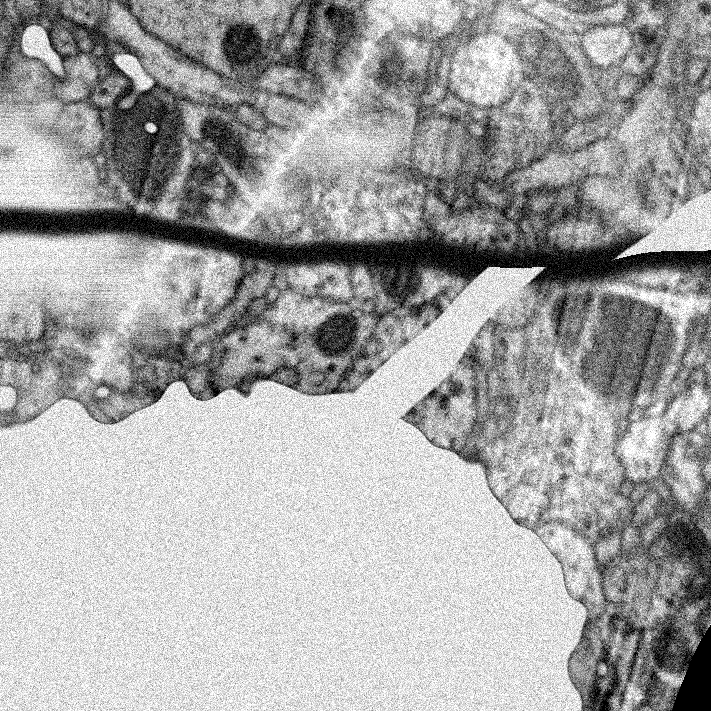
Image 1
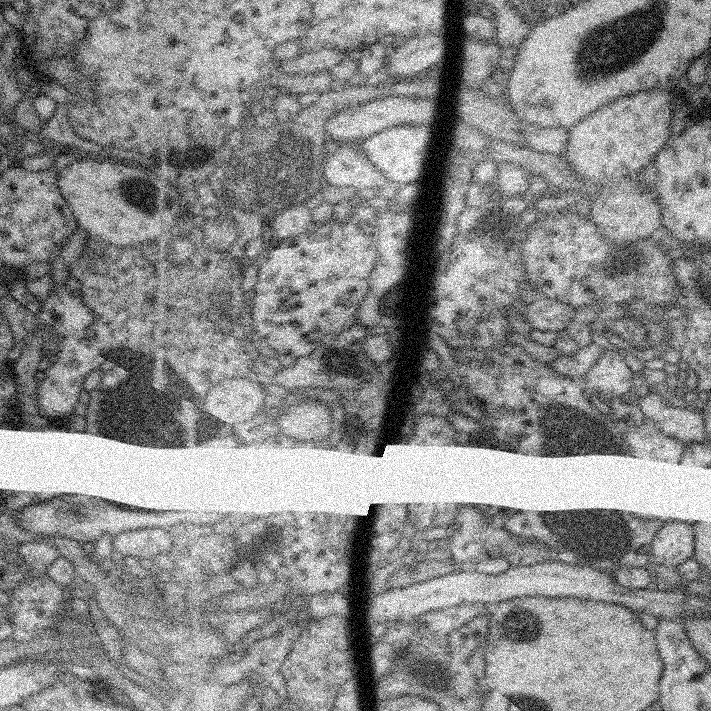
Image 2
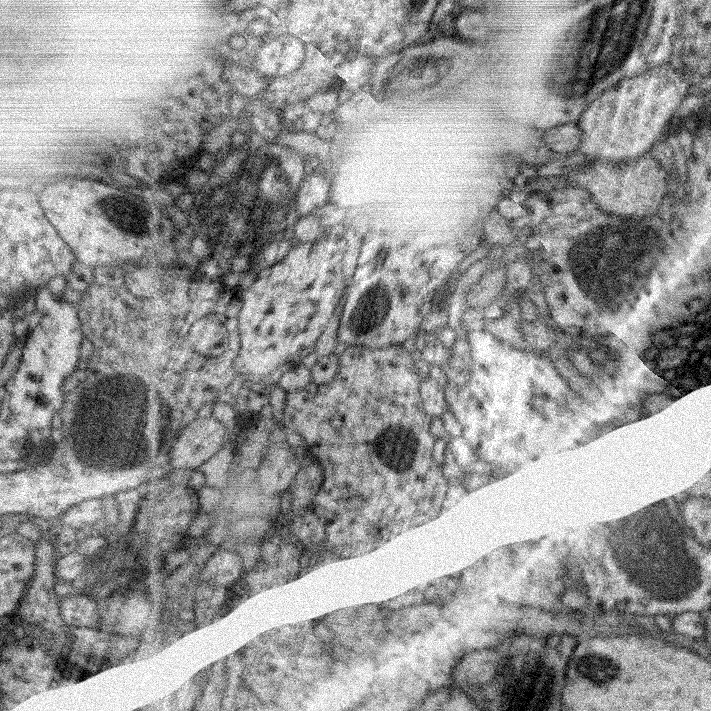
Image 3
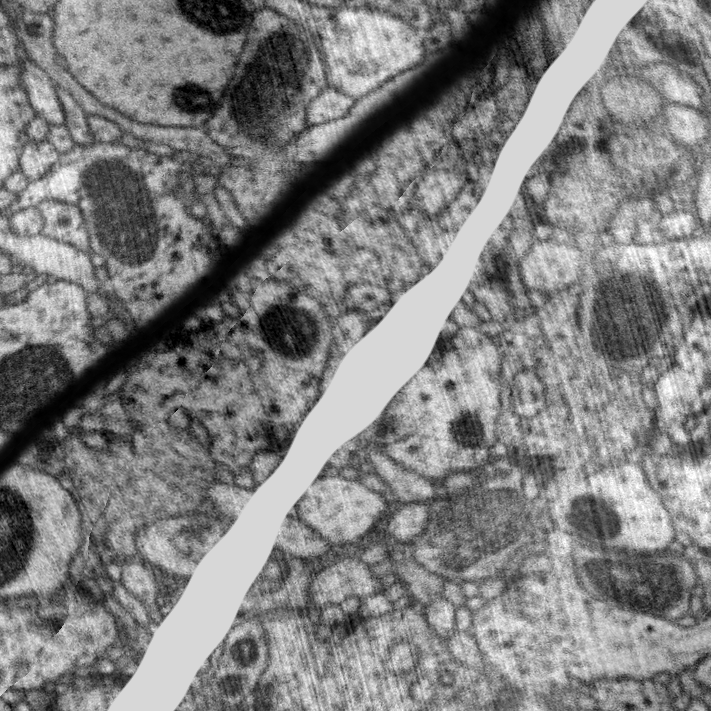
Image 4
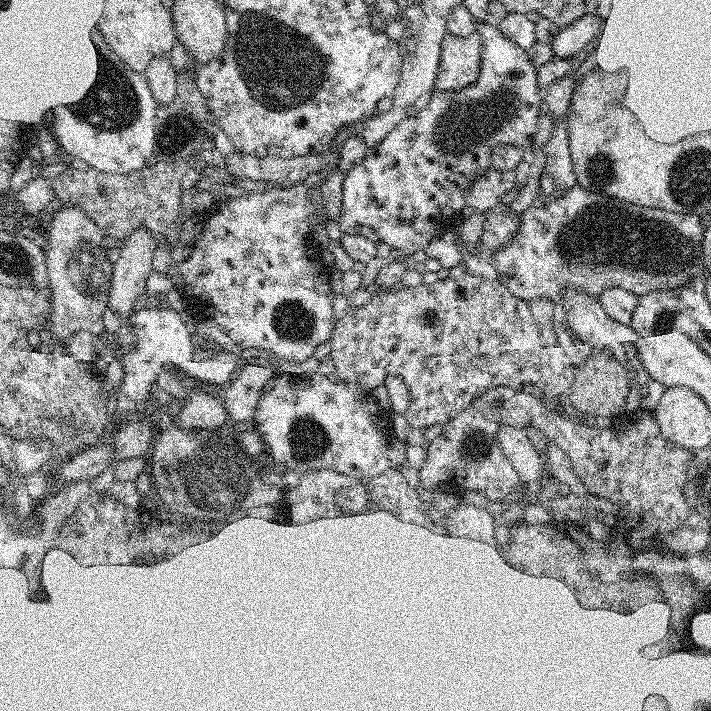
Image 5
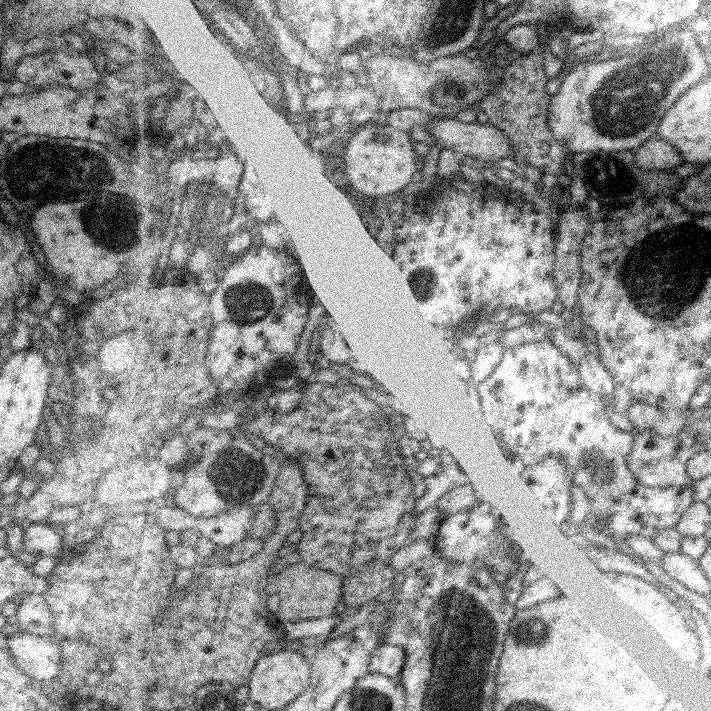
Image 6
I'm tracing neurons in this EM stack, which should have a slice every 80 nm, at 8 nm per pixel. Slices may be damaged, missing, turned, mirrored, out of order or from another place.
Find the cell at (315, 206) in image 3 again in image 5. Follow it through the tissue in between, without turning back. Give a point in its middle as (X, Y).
(205, 409)

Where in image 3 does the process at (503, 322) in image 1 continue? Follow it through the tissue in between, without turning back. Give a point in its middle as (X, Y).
(203, 439)

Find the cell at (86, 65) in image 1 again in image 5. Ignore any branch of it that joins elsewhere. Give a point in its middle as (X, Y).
(516, 26)

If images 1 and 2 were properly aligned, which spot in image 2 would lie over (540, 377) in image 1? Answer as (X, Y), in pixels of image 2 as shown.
(194, 353)

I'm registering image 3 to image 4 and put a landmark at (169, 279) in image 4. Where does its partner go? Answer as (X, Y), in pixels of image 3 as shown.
(532, 424)

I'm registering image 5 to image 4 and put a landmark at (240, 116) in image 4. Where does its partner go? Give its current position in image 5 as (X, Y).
(590, 217)

